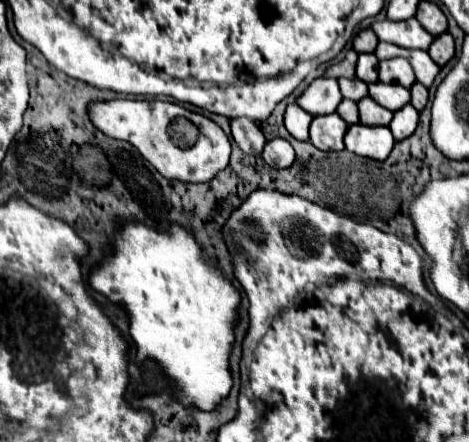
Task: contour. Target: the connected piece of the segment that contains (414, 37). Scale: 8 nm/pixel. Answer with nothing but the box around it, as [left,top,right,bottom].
[371,17,433,49]

